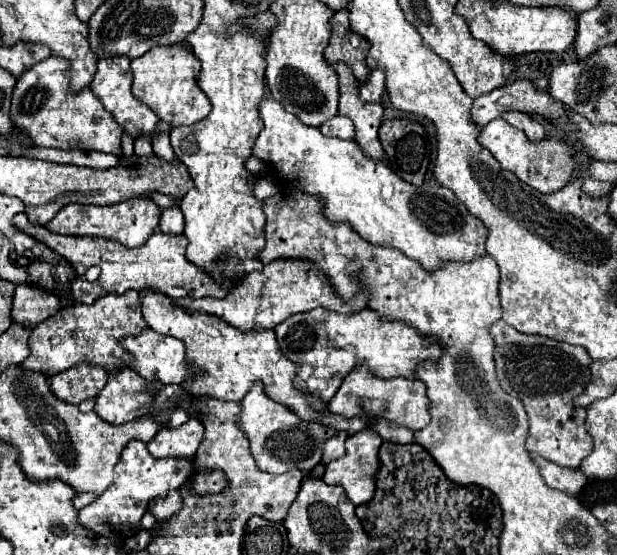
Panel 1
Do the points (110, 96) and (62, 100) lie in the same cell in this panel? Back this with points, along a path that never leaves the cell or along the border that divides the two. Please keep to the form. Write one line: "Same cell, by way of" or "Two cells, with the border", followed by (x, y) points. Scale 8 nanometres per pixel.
Two cells, with the border (89, 88), (101, 101), (104, 109), (109, 114), (112, 114), (114, 121), (121, 127), (123, 132)

